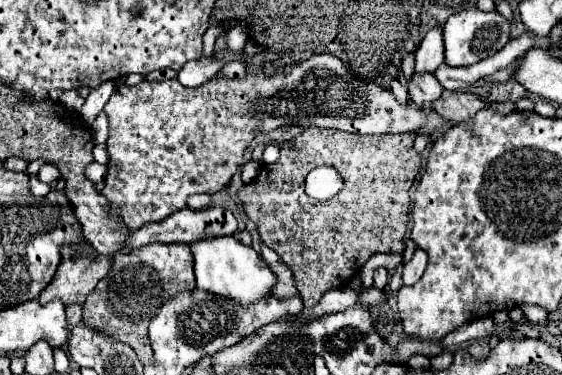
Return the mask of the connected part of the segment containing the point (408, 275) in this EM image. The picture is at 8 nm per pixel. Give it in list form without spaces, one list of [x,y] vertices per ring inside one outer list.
[[[416,248],[414,258],[412,258],[408,264],[404,264],[404,270],[402,270],[402,280],[404,280],[404,284],[414,284],[414,282],[424,274],[426,262],[428,262],[426,252],[420,250],[420,248]]]

